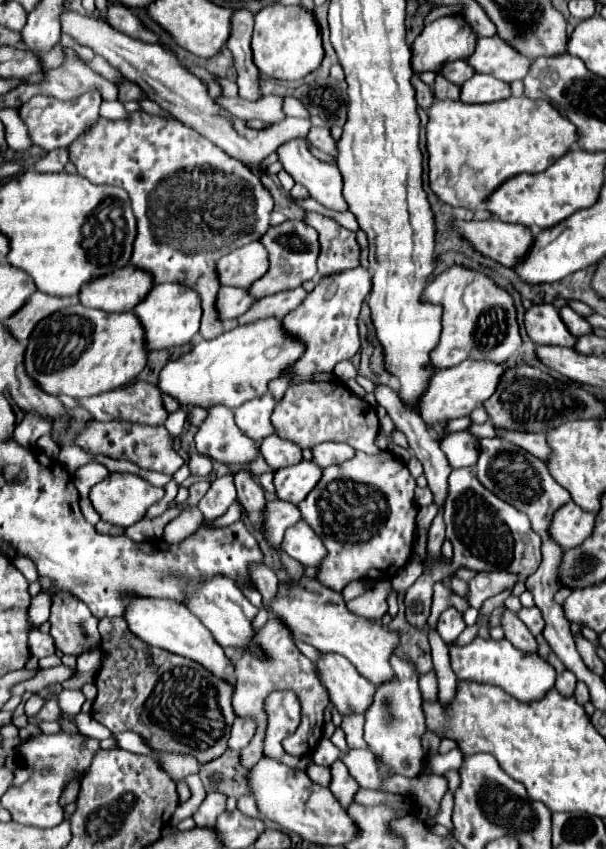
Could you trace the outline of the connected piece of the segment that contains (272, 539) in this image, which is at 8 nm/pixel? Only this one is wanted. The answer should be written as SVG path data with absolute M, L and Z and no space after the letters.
M284 500L268 502L262 510L262 536L270 548L278 548L286 528L300 520L300 510Z

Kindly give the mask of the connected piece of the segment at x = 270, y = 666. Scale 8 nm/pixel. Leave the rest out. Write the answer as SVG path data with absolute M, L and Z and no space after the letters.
M270 618L268 624L256 634L254 644L258 644L258 650L260 650L262 656L254 656L252 650L246 648L246 652L242 652L242 656L234 662L234 668L236 668L236 684L234 684L234 694L232 694L234 714L238 718L250 716L258 724L258 730L256 730L254 738L250 740L250 744L240 750L240 764L244 768L252 768L262 756L262 740L264 740L264 730L266 730L264 698L272 690L296 690L300 702L304 702L304 718L302 718L298 730L284 740L284 750L290 756L296 756L296 758L310 756L314 752L314 748L318 746L318 742L322 740L322 736L324 736L324 732L322 732L324 730L322 712L330 704L328 692L318 682L316 672L314 672L314 664L298 652L298 648L292 642L290 630L280 620Z

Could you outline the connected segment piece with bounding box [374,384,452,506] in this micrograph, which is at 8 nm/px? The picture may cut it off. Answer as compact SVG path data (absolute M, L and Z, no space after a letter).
M376 384L376 386L374 386L374 396L376 396L376 402L386 408L386 412L388 412L388 416L394 420L396 428L406 434L408 444L412 446L416 458L418 458L418 460L422 462L422 466L424 466L424 476L428 478L428 486L430 486L430 490L432 490L432 494L434 494L434 502L442 506L442 504L444 504L444 498L446 498L448 474L452 472L452 468L450 468L446 456L442 454L436 436L430 432L430 428L428 428L422 420L418 420L418 418L420 418L418 412L410 412L410 408L406 408L406 404L402 404L402 400L398 400L398 390L392 390L392 388L386 386L386 384Z

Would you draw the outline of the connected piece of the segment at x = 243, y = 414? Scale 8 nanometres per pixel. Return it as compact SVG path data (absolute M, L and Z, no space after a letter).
M266 392L266 396L258 400L250 400L234 410L236 424L242 428L242 432L246 432L246 436L262 442L266 436L274 434L274 428L270 424L274 406L276 406L276 400L272 392Z

